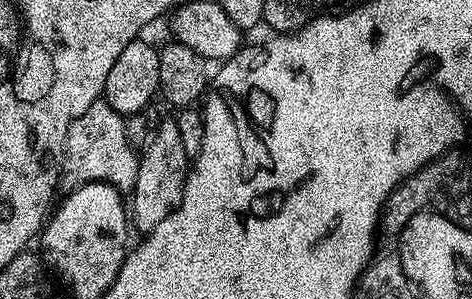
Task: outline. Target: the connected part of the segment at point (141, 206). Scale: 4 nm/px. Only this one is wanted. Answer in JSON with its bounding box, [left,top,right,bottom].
[130,119,190,233]

